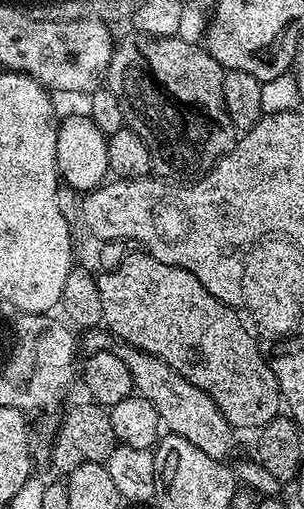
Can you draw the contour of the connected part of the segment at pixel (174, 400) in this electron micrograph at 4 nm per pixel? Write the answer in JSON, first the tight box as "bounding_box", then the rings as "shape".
{"bounding_box":[116,344,235,460],"shape":[[[125,344],[119,345],[116,352],[120,360],[128,364],[128,372],[132,372],[135,391],[141,397],[147,398],[156,408],[156,412],[162,417],[163,427],[169,433],[184,436],[184,440],[188,440],[188,444],[196,444],[196,448],[200,448],[204,456],[212,456],[219,460],[227,457],[225,454],[234,442],[235,431],[230,421],[220,412],[220,408],[216,408],[208,392],[196,388],[196,384],[184,380],[184,376],[180,376],[168,364],[164,364],[164,360],[148,352]]]}

